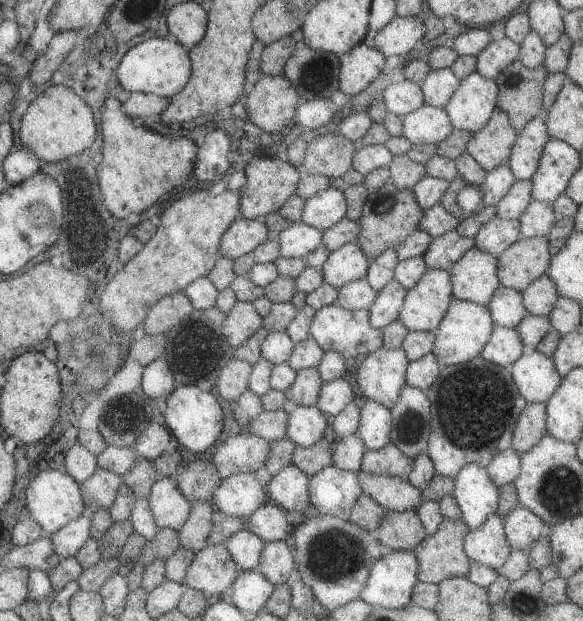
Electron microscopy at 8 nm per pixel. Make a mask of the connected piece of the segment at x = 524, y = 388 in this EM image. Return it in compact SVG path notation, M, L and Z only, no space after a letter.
M535 350L521 355L507 371L520 398L528 404L545 403L561 381L551 359Z

